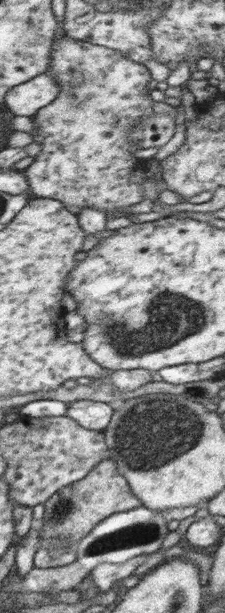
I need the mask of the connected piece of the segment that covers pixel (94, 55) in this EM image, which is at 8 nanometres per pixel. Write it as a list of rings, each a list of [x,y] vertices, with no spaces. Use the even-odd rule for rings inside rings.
[[[64,35],[56,42],[57,43],[53,43],[53,55],[51,55],[51,63],[49,63],[47,70],[50,75],[54,75],[54,77],[56,77],[56,81],[58,81],[58,85],[60,85],[60,92],[49,105],[42,107],[36,113],[35,117],[31,117],[34,118],[36,129],[31,134],[33,135],[34,142],[41,145],[41,152],[34,157],[33,163],[23,170],[23,174],[27,178],[30,187],[30,192],[36,198],[61,201],[61,203],[76,216],[84,207],[92,207],[97,211],[102,211],[107,216],[127,216],[127,213],[120,213],[119,211],[125,211],[127,207],[137,205],[137,203],[144,201],[143,193],[141,193],[141,187],[146,178],[147,167],[141,159],[137,159],[135,157],[135,151],[139,151],[139,147],[137,144],[130,142],[130,139],[128,138],[128,131],[130,131],[130,127],[132,127],[134,123],[138,123],[138,119],[152,116],[151,106],[153,101],[151,98],[154,98],[157,95],[155,93],[151,94],[151,74],[145,65],[135,63],[135,61],[131,61],[131,59],[123,57],[121,53],[117,53],[117,51],[113,51],[113,49],[107,49],[105,46],[91,45],[91,43],[87,43],[88,41],[73,41],[73,38],[70,38],[67,35]]]

